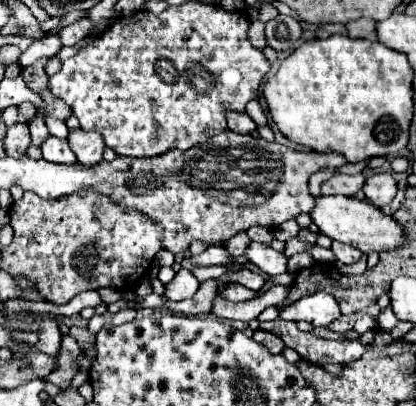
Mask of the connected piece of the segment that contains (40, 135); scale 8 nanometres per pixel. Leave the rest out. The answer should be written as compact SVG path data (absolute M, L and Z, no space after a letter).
M34 117L34 119L30 119L30 121L28 121L28 127L30 127L32 143L34 143L36 147L40 147L40 145L42 145L42 141L46 141L46 137L50 137L50 133L48 133L48 127L46 127L44 119L38 119L38 117Z

